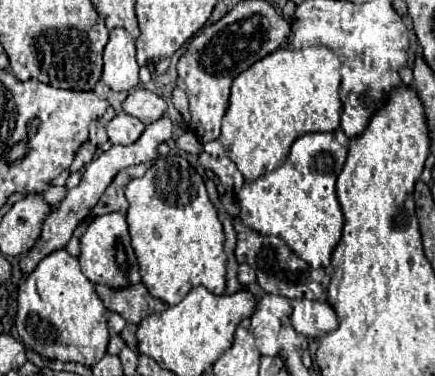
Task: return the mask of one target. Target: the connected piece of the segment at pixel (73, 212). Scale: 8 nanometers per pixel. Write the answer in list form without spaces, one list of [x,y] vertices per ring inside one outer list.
[[[159,118],[157,122],[153,122],[153,124],[149,124],[149,126],[145,128],[145,132],[139,136],[137,142],[133,142],[133,144],[129,144],[129,146],[113,146],[111,150],[107,150],[107,152],[103,152],[101,156],[93,158],[91,164],[87,164],[85,170],[83,170],[81,184],[79,184],[77,188],[69,190],[67,196],[65,196],[65,200],[63,200],[59,206],[55,206],[53,212],[49,214],[49,218],[45,220],[39,242],[37,242],[37,244],[29,250],[29,254],[21,260],[21,270],[23,270],[23,272],[31,272],[31,270],[39,264],[39,260],[43,260],[47,254],[51,254],[51,252],[55,252],[55,250],[59,250],[59,248],[65,248],[67,242],[69,242],[69,238],[73,236],[73,230],[75,230],[75,228],[79,226],[79,222],[89,214],[89,210],[97,204],[99,196],[101,196],[101,194],[105,192],[105,188],[113,182],[115,174],[117,174],[119,170],[127,168],[127,166],[135,166],[135,164],[143,164],[143,162],[155,160],[155,158],[157,158],[157,146],[159,146],[161,142],[169,140],[171,134],[173,134],[173,122],[171,122],[169,118]]]

